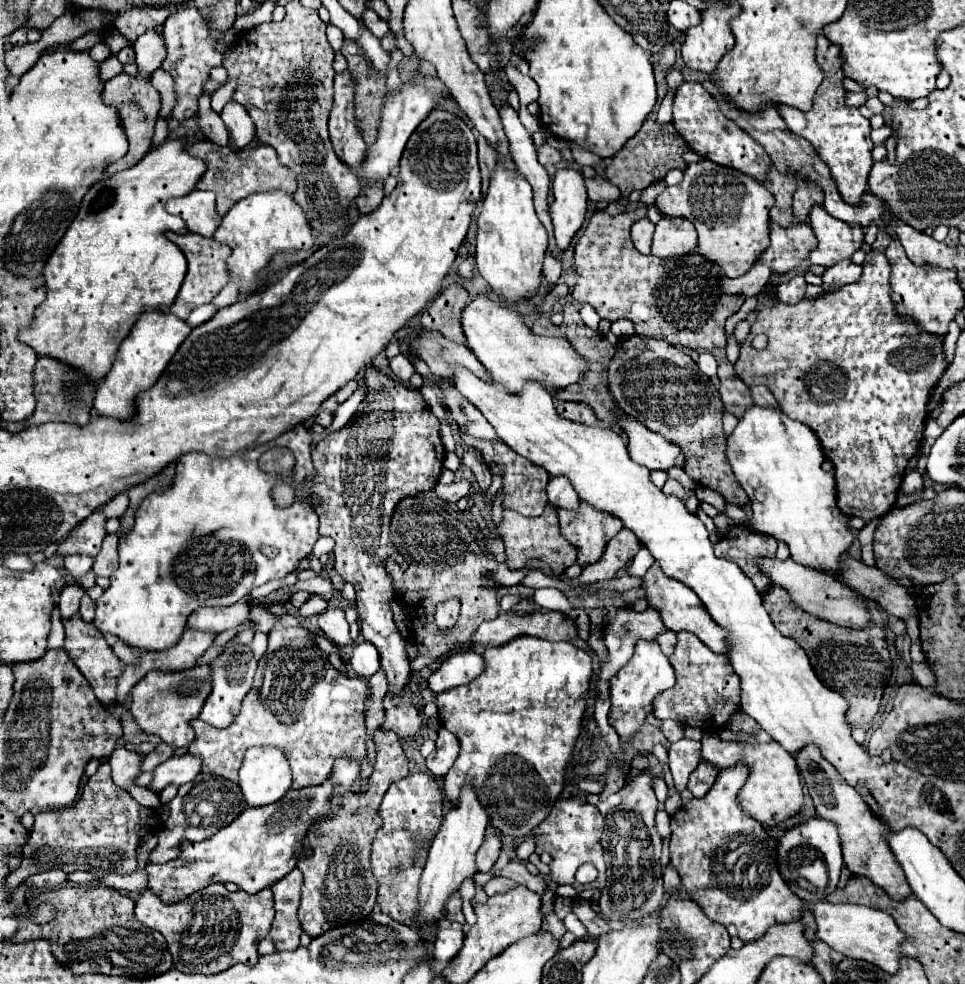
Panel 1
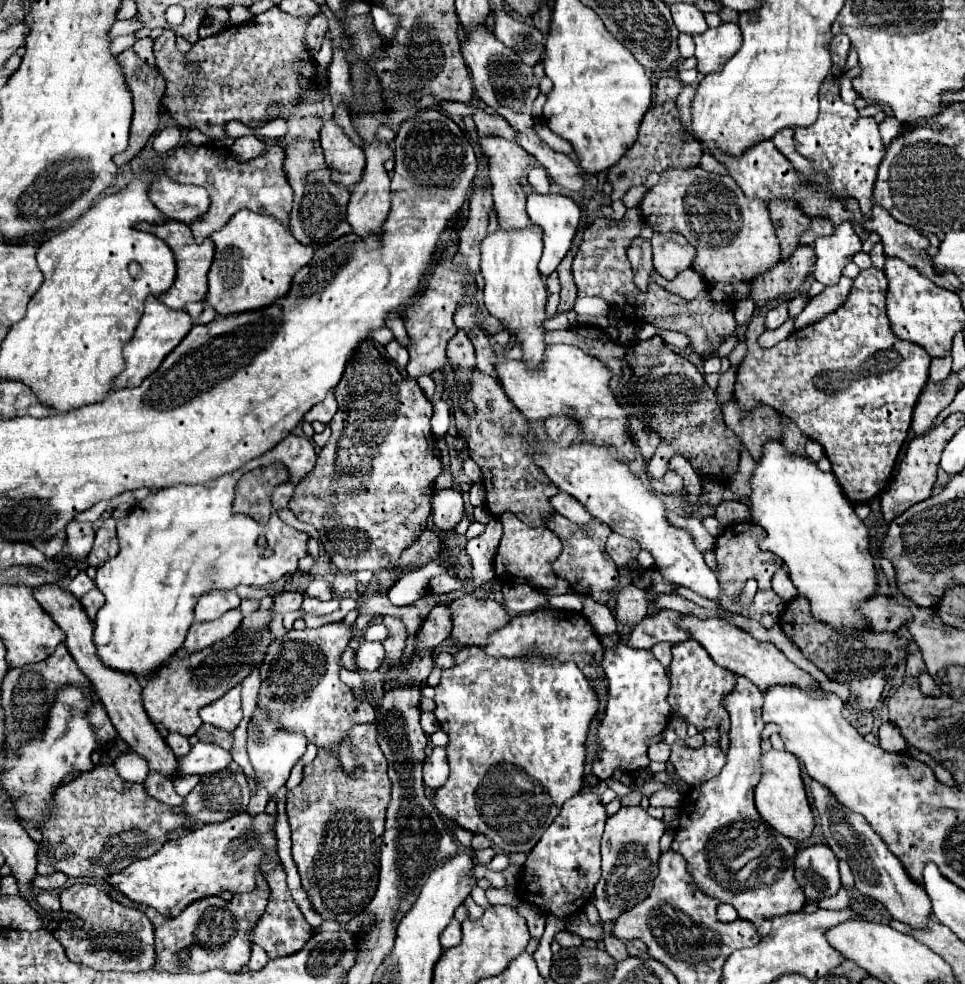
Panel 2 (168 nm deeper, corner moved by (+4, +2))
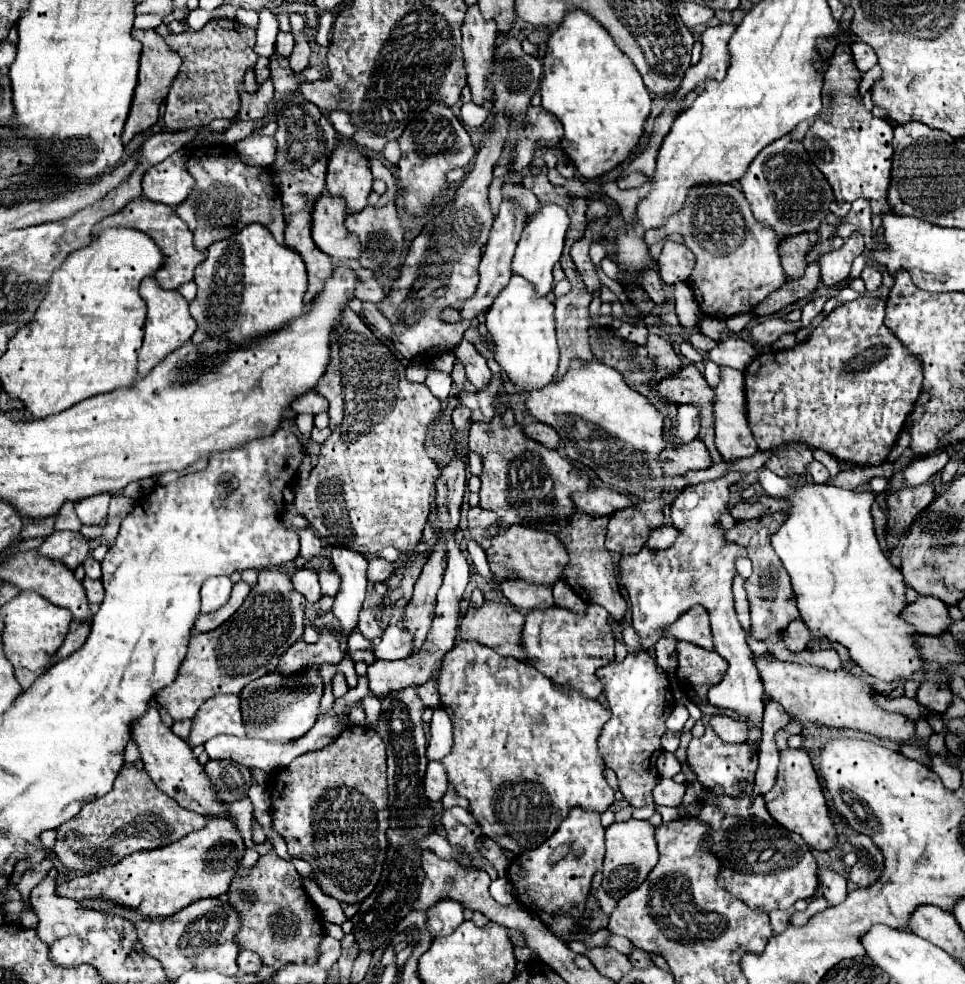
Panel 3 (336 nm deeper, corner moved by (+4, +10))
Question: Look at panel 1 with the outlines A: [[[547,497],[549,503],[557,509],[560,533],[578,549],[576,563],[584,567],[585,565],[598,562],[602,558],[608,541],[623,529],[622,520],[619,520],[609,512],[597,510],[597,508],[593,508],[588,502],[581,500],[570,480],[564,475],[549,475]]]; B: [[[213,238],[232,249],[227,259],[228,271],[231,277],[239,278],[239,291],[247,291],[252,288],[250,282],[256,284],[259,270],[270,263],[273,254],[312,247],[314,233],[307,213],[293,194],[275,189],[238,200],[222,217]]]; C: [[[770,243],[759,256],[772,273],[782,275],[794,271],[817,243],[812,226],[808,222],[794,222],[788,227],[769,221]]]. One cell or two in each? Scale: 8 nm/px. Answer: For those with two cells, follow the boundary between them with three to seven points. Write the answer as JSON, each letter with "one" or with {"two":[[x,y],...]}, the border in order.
{"A":{"two":[[581,500],[578,503],[578,507],[574,510],[564,507],[557,509]]},"B":"one","C":"one"}

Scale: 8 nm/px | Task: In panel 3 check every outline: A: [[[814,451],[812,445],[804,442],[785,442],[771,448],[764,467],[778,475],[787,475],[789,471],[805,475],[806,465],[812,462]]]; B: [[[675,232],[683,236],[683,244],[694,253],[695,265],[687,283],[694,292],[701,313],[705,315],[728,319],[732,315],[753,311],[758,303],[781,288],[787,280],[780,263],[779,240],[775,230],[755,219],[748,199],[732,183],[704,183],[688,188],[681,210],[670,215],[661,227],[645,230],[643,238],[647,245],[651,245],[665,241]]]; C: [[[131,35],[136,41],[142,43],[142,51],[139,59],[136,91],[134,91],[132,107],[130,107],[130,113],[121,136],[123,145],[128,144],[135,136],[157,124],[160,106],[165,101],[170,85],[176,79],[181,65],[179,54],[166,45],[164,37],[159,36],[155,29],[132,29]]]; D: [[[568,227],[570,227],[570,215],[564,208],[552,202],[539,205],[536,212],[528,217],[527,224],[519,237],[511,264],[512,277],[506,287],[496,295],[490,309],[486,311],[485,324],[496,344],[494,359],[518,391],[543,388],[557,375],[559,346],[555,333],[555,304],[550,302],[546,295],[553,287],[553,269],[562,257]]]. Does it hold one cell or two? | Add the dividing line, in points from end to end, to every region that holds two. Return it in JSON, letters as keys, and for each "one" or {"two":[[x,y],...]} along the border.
{"A":"one","B":"one","C":"one","D":{"two":[[512,273],[517,273],[529,281],[534,286],[534,292],[537,295],[545,296]]}}

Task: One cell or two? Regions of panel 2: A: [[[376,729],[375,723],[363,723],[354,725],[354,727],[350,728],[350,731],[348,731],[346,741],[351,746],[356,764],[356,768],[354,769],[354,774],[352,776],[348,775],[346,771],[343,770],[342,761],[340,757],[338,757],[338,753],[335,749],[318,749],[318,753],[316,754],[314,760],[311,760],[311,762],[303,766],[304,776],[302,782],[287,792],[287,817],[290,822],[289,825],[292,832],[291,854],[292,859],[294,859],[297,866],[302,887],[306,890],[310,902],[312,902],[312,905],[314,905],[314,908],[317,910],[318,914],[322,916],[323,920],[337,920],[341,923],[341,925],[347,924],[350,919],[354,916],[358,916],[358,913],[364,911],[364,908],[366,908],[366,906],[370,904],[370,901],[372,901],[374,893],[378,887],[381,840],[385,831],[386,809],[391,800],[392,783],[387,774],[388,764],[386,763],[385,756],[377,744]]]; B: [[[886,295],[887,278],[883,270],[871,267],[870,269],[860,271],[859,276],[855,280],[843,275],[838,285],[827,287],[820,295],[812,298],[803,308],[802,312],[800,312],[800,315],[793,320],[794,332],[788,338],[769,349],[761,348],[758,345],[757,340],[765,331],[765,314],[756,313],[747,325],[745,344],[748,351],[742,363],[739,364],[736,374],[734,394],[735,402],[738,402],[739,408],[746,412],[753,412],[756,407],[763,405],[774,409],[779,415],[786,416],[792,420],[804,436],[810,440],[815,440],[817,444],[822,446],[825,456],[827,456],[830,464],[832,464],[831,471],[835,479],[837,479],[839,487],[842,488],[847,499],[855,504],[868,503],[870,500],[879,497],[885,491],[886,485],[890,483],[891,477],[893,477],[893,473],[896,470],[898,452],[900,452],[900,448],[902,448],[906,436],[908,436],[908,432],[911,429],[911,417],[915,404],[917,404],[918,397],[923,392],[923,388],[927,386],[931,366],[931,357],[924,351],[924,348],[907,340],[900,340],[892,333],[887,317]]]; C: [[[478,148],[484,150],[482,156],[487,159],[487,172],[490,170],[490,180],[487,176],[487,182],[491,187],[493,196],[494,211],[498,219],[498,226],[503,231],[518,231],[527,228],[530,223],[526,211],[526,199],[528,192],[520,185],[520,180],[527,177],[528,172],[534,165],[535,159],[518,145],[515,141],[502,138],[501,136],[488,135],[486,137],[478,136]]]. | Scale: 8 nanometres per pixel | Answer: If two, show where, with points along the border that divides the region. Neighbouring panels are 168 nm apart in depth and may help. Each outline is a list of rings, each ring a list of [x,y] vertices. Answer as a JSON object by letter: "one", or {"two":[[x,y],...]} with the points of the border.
{"A":"one","B":{"two":[[854,280],[847,297],[841,305],[819,320],[795,329]]},"C":"one"}

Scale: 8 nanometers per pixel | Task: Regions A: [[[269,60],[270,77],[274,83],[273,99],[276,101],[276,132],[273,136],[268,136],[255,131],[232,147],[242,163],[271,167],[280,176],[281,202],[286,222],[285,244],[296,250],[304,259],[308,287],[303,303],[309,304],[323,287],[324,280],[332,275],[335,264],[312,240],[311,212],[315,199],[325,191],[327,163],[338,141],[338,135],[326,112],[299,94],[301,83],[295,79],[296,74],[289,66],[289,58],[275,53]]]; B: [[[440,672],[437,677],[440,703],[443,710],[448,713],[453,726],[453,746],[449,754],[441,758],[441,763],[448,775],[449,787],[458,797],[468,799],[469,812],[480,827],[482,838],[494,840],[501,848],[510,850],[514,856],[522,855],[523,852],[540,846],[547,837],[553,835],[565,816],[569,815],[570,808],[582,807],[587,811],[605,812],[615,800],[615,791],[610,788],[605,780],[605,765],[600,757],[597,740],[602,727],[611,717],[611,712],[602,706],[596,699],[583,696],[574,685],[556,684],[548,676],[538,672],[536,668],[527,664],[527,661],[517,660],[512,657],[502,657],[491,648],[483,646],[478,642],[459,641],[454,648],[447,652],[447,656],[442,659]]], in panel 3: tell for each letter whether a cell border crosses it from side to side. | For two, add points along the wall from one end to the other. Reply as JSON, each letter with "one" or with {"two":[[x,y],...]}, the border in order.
{"A":{"two":[[273,136],[276,146],[271,166]]},"B":"one"}

